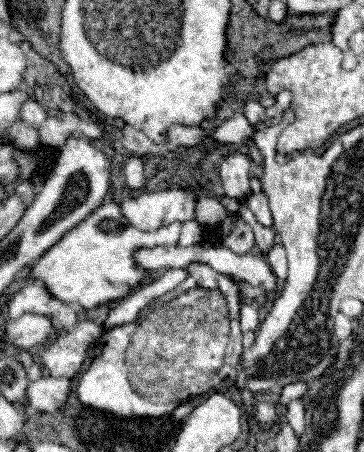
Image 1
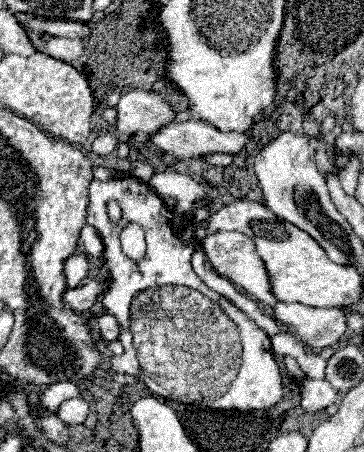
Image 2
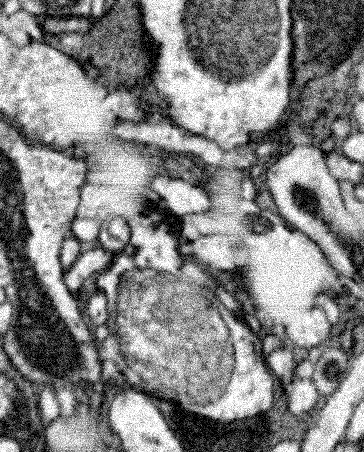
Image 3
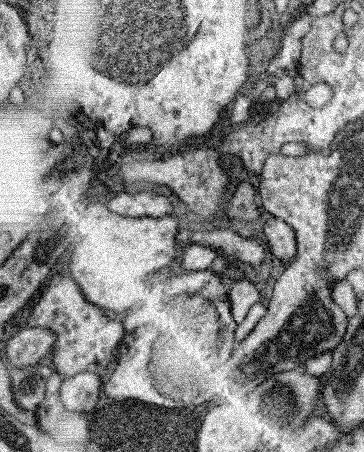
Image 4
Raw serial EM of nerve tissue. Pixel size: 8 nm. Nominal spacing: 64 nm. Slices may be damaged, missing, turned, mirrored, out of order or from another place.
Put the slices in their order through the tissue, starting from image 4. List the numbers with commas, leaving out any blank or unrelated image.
4, 1, 3, 2

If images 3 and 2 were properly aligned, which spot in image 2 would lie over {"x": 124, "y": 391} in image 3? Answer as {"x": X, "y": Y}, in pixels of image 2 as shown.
{"x": 144, "y": 397}

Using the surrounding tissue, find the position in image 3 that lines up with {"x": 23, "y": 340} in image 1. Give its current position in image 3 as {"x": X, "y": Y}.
{"x": 319, "y": 341}

